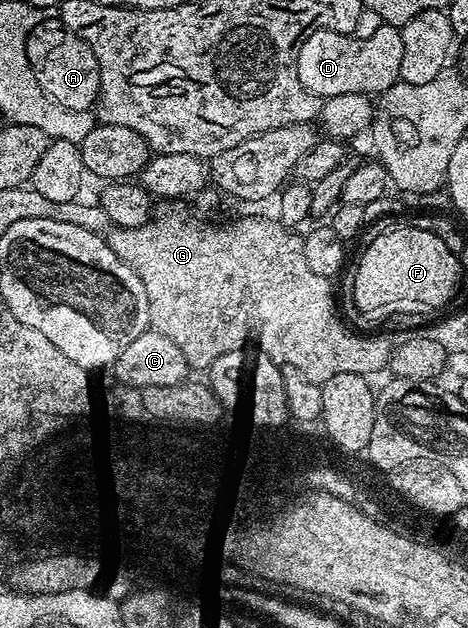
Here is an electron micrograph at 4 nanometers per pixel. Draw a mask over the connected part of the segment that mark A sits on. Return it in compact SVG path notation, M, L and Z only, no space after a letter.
M43 18L31 31L27 39L27 60L45 95L63 108L84 112L95 106L100 93L100 66L89 50L88 43L80 35L67 30L59 18Z

